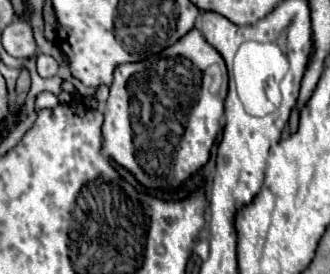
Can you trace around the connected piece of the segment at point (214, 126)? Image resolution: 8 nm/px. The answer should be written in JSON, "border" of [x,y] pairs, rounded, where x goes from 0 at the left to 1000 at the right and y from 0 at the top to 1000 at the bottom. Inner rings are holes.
{"border":[[[576,106],[521,172],[491,186],[485,223],[467,223],[455,237],[448,223],[382,230],[345,259],[345,303],[333,310],[333,354],[309,456],[309,558],[400,624],[400,639],[436,682],[521,697],[630,588],[642,522],[655,515],[667,478],[685,332],[691,259],[673,201],[618,142],[600,106]]]}

